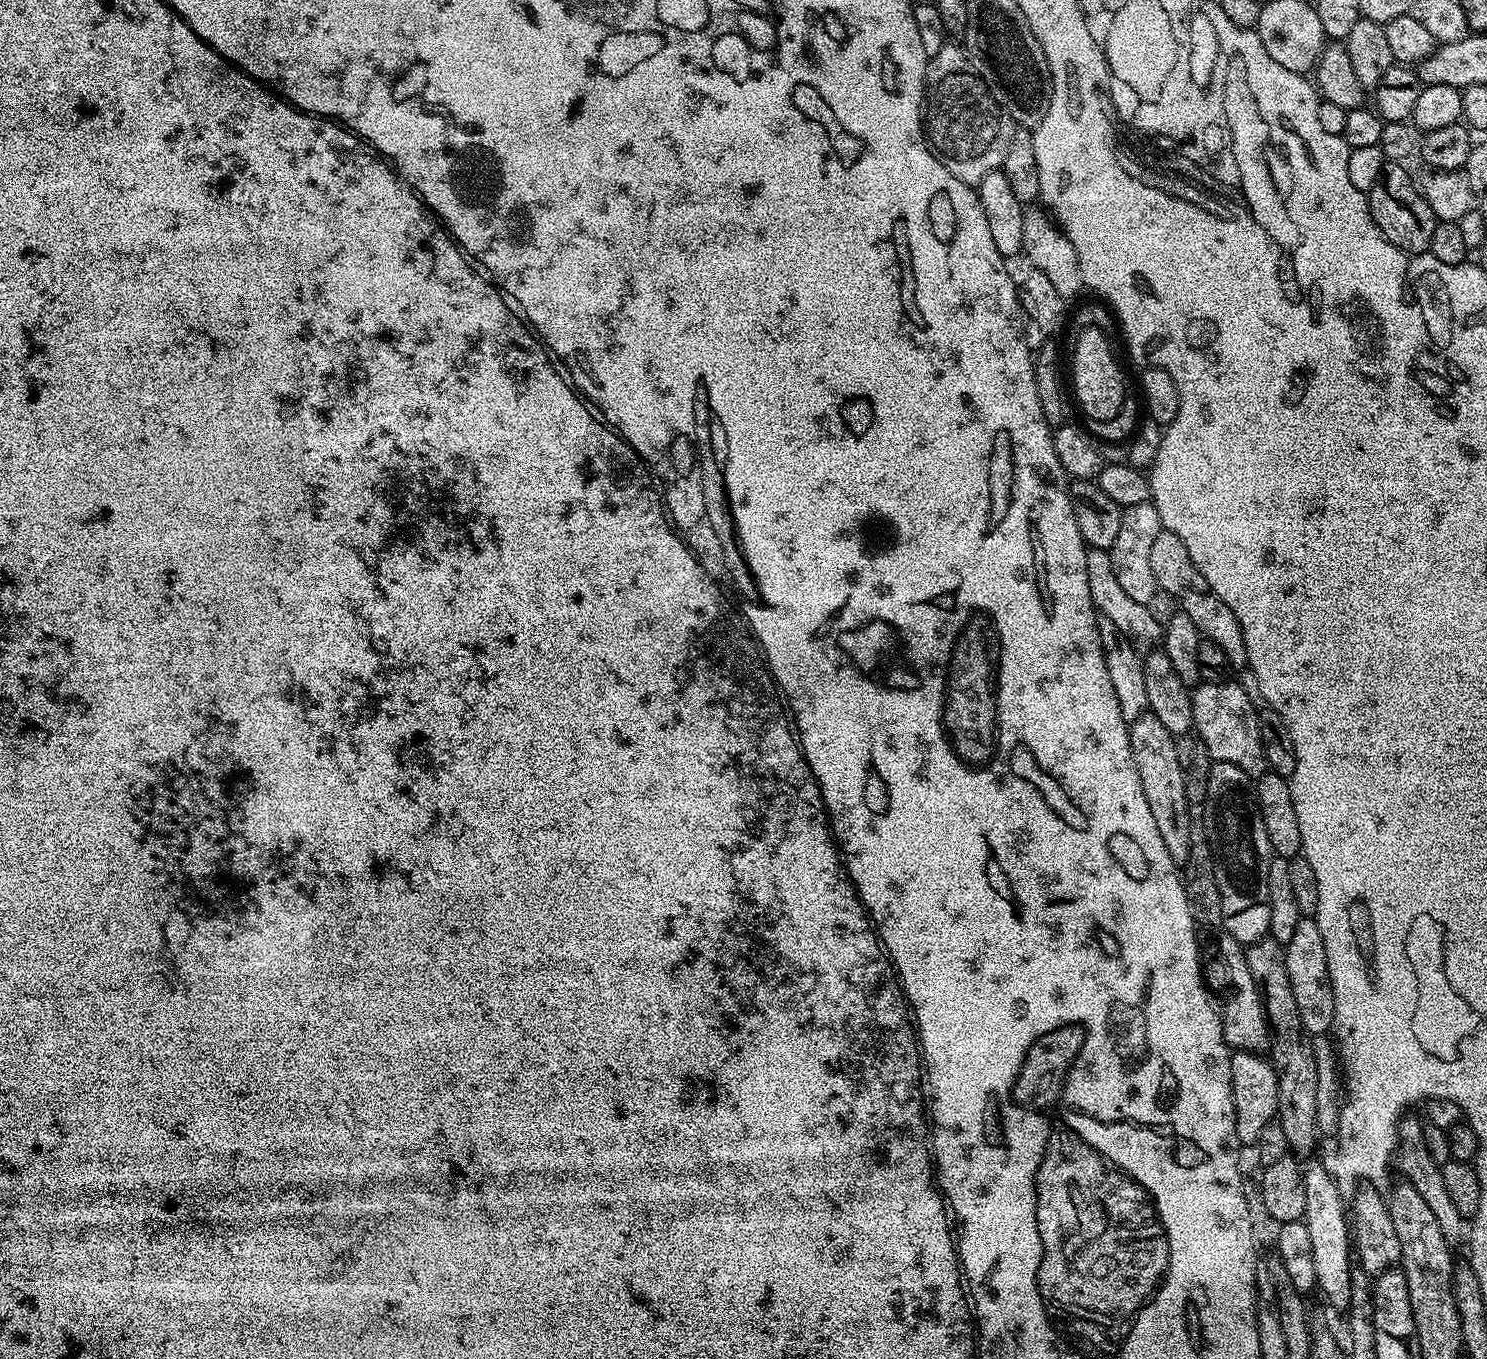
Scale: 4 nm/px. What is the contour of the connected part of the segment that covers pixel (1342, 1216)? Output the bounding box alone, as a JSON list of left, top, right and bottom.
[1303,1164,1354,1308]

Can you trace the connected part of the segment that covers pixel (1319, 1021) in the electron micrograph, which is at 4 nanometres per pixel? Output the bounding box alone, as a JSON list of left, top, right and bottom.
[1283,918,1334,1038]

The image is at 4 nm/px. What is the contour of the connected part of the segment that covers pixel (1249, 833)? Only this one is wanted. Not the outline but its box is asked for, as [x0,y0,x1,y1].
[1202,761,1274,946]

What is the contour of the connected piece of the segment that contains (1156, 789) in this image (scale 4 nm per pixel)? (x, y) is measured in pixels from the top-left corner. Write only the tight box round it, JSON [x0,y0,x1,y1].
[1128,711,1194,866]

